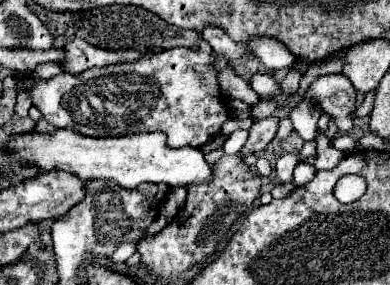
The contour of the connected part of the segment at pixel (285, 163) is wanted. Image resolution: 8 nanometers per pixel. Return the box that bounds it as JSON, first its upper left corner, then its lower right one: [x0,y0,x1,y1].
[276,154,298,184]

